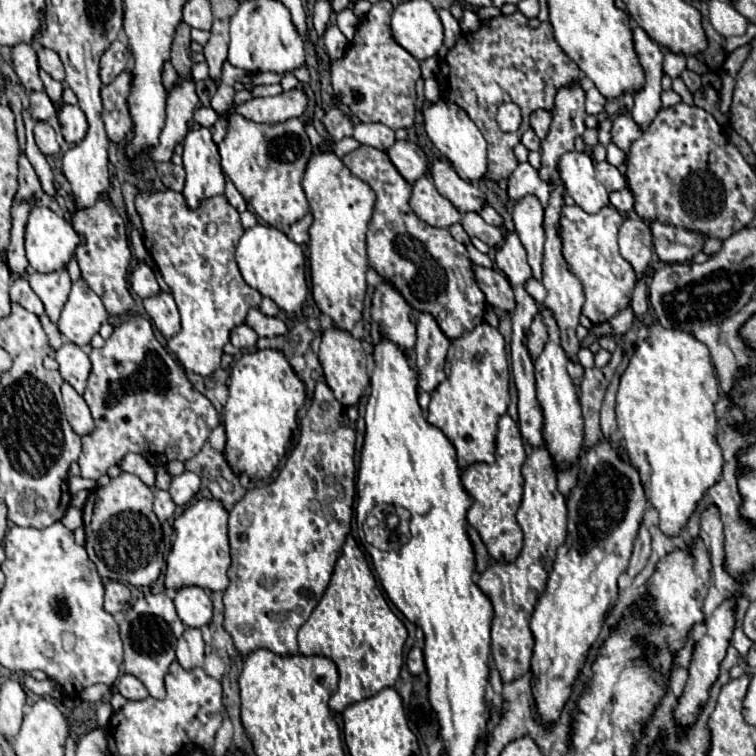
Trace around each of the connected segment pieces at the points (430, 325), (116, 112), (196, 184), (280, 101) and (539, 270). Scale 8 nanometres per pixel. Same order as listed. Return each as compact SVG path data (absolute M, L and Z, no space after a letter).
M429 312L417 314L417 342L415 342L415 366L419 370L419 386L425 392L433 392L443 380L445 356L451 340L443 334L439 324Z
M131 72L119 74L111 84L101 88L103 98L103 122L111 142L125 142L127 134L133 130L133 120L129 114L129 92L131 92Z
M193 128L189 130L189 134L183 140L183 168L185 168L185 188L183 188L183 198L185 198L185 206L189 210L197 210L203 200L209 200L213 196L223 194L225 188L225 176L219 168L219 152L215 142L211 140L211 130L209 128Z
M291 90L291 92L283 92L279 96L271 96L271 98L253 98L245 104L235 106L237 114L243 114L245 118L253 120L253 122L261 122L261 124L283 124L291 118L301 118L305 108L307 108L307 96L303 90Z
M525 196L513 208L515 230L527 250L529 266L533 270L533 278L541 280L543 276L543 244L545 244L545 228L543 228L543 208L535 196Z

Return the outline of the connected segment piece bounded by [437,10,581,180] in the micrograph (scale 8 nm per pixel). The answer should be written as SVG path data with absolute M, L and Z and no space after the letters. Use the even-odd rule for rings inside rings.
M523 12L511 16L497 16L485 20L477 32L463 34L457 44L447 52L439 66L439 86L441 96L447 102L455 102L463 108L475 126L483 132L487 140L487 160L489 170L487 178L501 180L509 178L515 170L513 148L521 142L525 130L529 130L529 116L535 110L551 112L555 108L555 96L561 88L571 88L581 80L581 70L577 64L567 58L567 54L553 40L549 22L543 22L537 30L527 24ZM503 102L513 102L523 112L523 122L517 132L505 134L495 122L497 106Z

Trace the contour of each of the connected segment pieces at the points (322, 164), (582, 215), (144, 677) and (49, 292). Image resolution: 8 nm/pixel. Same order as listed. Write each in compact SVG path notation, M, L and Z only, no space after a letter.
M319 150L313 152L307 170L303 176L303 190L309 200L311 212L313 212L313 224L309 228L309 266L311 266L311 294L315 298L315 304L323 314L331 318L331 326L337 330L351 332L353 326L361 320L363 312L363 298L367 292L367 282L365 282L365 272L367 272L367 252L365 252L365 232L367 224L371 220L373 208L375 208L375 192L371 190L369 184L359 180L357 176L351 174L351 170L343 164L341 158L335 156L331 150Z
M563 206L559 218L559 238L563 242L563 258L575 274L585 292L583 316L587 316L593 324L607 322L619 310L629 306L631 294L635 288L635 272L633 266L621 256L617 246L617 232L623 224L621 214L615 208L601 208L597 214L589 214L579 206Z
M167 594L143 596L123 612L121 622L121 640L125 650L123 674L139 678L153 698L165 696L163 676L167 674L169 664L175 660L175 644L183 634L183 628L185 626L175 612L175 604Z
M55 270L55 272L33 272L29 276L29 284L33 288L33 292L41 298L41 302L45 304L45 312L51 318L51 322L57 322L61 308L69 296L71 290L71 278L69 272L63 270Z

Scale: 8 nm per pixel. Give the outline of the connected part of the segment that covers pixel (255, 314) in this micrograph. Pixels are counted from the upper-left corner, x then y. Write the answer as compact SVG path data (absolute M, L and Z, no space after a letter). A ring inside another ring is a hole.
M251 308L247 312L245 324L251 326L259 336L277 336L277 334L285 334L287 326L283 320L275 318L275 316L265 316L261 310Z

